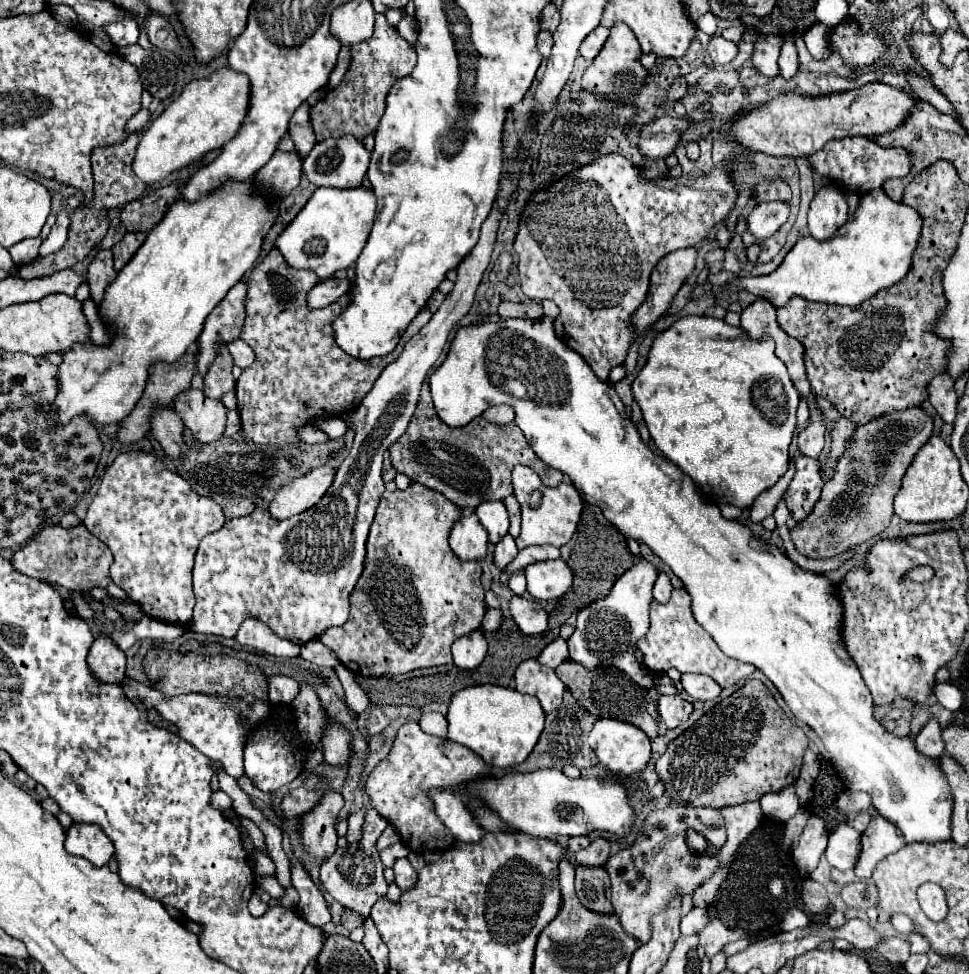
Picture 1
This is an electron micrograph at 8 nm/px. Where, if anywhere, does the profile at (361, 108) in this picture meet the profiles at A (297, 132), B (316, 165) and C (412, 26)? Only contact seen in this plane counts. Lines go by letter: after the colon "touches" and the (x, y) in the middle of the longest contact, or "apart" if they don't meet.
A: touches (311, 125)
B: touches (341, 137)
C: touches (404, 37)

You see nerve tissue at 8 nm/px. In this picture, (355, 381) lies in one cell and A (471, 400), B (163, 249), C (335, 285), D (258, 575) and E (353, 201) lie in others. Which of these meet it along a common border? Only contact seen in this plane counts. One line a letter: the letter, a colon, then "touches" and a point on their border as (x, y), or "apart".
A: apart
B: touches (250, 270)
C: touches (325, 305)
D: touches (392, 361)
E: touches (293, 267)

